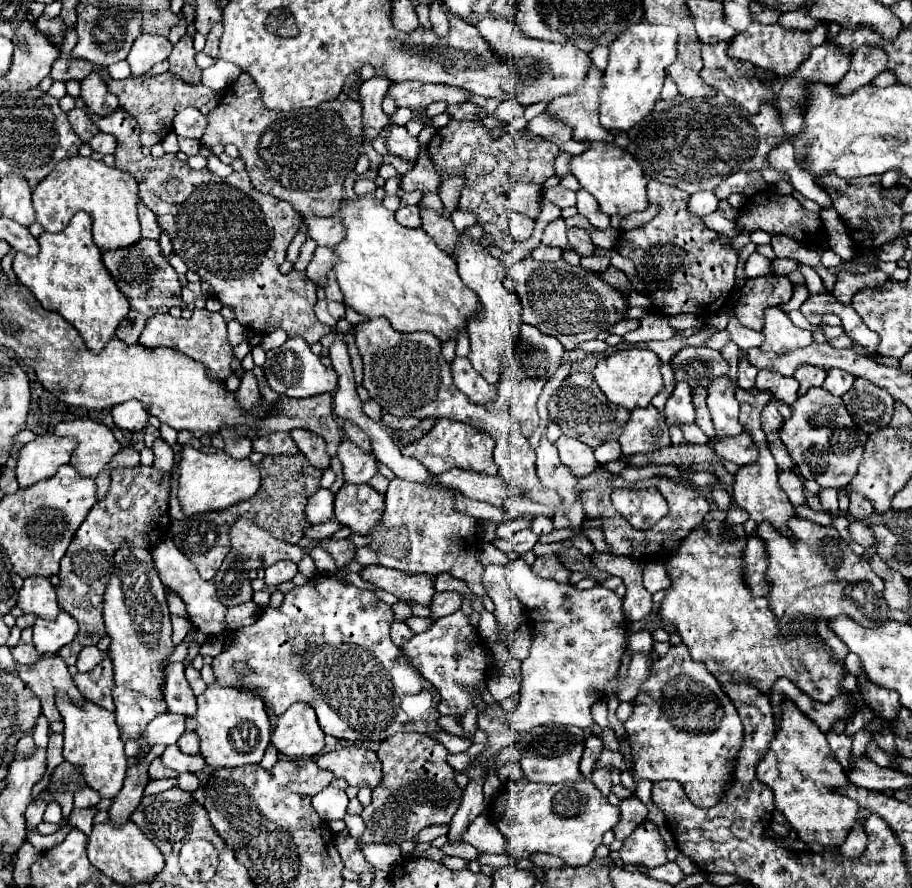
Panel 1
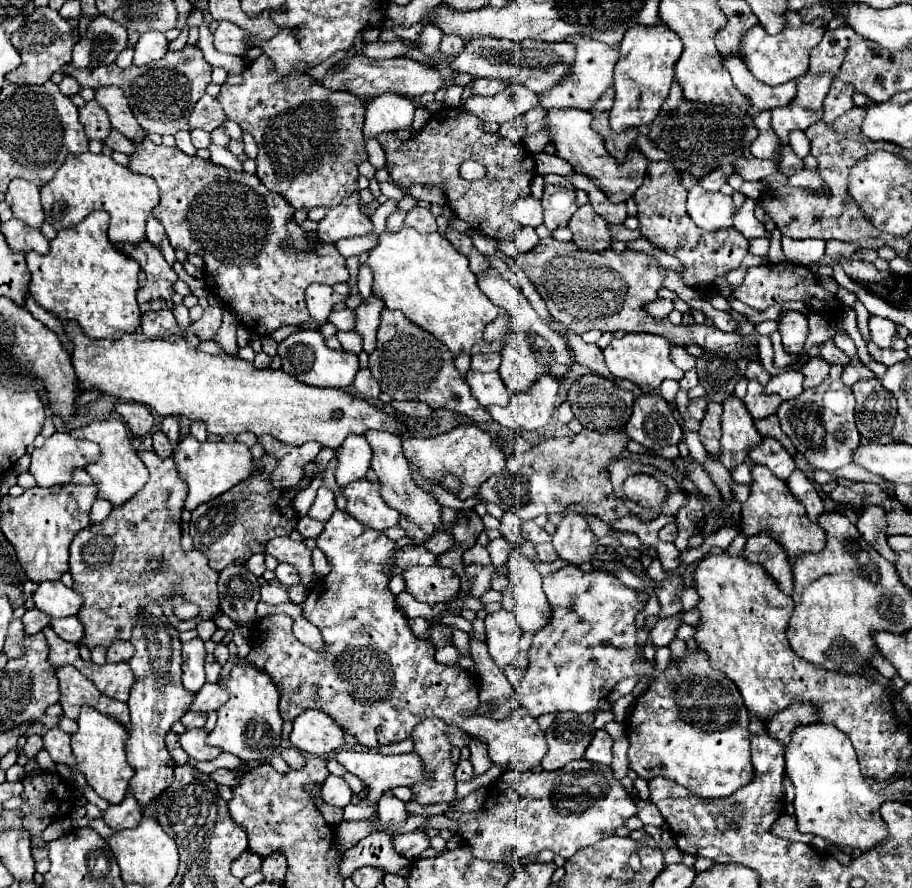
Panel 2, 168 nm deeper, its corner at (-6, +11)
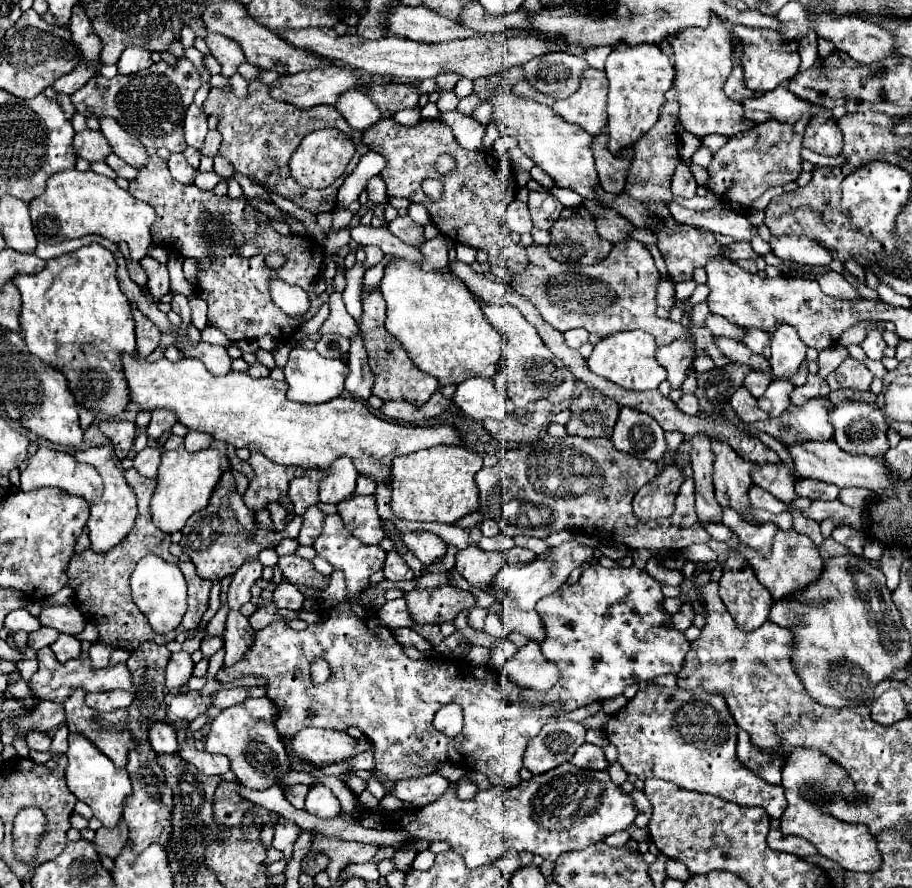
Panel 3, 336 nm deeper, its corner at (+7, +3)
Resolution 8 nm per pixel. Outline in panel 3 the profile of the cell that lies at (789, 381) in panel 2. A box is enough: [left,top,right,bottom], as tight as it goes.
[757,379,795,417]

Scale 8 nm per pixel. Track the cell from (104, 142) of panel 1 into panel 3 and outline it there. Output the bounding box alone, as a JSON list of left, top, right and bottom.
[107,153,137,181]

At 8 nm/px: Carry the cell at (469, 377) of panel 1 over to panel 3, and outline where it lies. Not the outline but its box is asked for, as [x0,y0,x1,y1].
[453,377,509,421]

